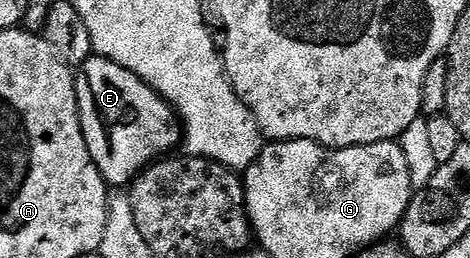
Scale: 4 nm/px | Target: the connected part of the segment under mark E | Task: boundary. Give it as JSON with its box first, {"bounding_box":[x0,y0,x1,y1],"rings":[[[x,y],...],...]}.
{"bounding_box":[76,54,182,186],"rings":[[[91,54],[83,64],[77,69],[76,83],[78,85],[78,113],[82,119],[82,133],[86,139],[88,150],[92,154],[92,158],[96,162],[96,166],[100,170],[102,177],[106,179],[107,185],[110,186],[126,186],[133,181],[134,177],[142,171],[143,168],[149,168],[155,160],[165,157],[171,150],[169,148],[179,147],[182,139],[182,125],[170,103],[163,98],[158,92],[154,92],[140,78],[136,78],[136,74],[132,74],[132,70],[124,70],[124,66],[120,66],[115,60],[106,60],[100,55]]]}

